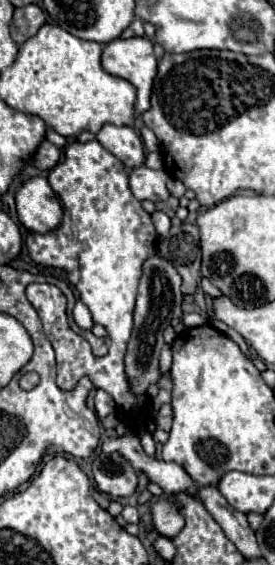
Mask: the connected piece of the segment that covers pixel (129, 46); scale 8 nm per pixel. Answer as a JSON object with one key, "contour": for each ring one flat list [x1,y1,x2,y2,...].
{"contour":[[147,37,115,39,103,47,101,63,107,73,129,81,137,89,135,119,139,119,151,107,151,89,157,75,153,43]]}

